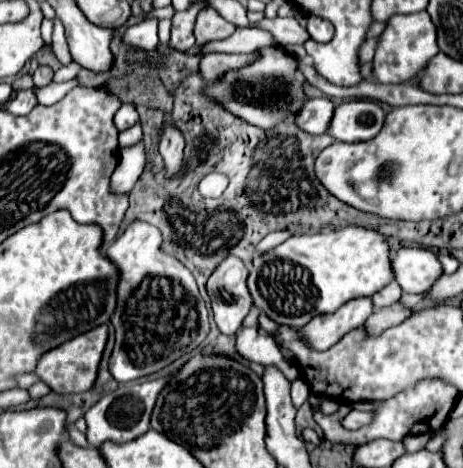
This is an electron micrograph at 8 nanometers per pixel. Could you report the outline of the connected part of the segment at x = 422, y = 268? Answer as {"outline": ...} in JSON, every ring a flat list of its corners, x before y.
{"outline":[[401,248,391,258,395,280,403,292,427,292,433,282,443,274,443,266,435,252,427,248]]}

